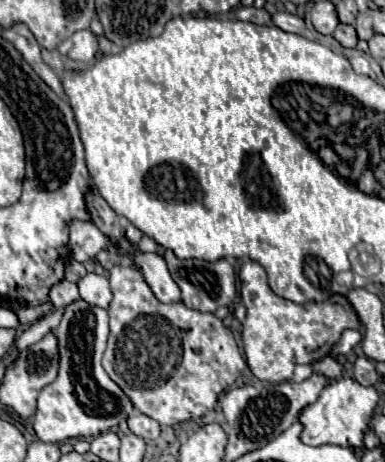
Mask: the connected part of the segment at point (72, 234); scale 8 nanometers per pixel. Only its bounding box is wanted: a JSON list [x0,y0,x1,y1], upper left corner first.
[69,221,114,263]

